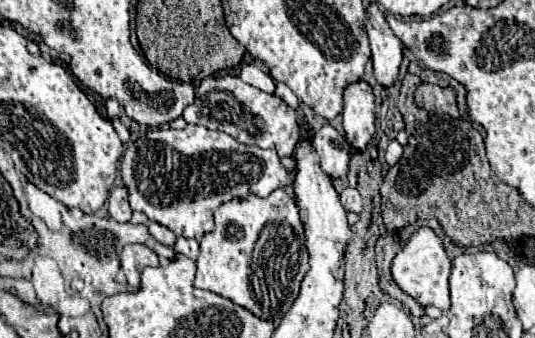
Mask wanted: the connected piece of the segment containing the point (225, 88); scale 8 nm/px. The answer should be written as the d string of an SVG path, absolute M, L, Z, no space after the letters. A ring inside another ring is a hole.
M239 76L203 78L195 92L195 102L185 108L183 118L187 124L199 124L209 130L225 132L233 136L239 144L273 148L277 150L279 158L291 156L295 144L299 142L297 112L289 108L279 96L261 92L251 84L245 84Z

